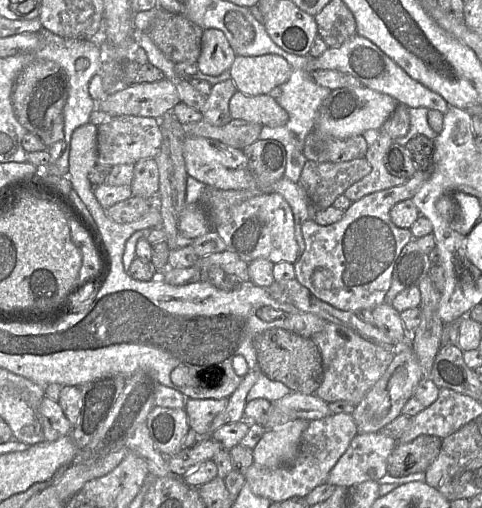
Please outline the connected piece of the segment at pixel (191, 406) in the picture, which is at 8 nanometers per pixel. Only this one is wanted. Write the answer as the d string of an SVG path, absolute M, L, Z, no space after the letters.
M186 398L185 410L189 426L198 434L205 436L213 419L223 411L228 404L228 398L221 399L193 399Z

